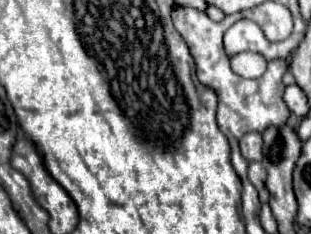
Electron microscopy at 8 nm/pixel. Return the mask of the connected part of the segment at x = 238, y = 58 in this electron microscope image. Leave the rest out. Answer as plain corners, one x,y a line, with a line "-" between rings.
240,52
232,58
232,70
242,78
258,78
266,72
266,58
256,52

